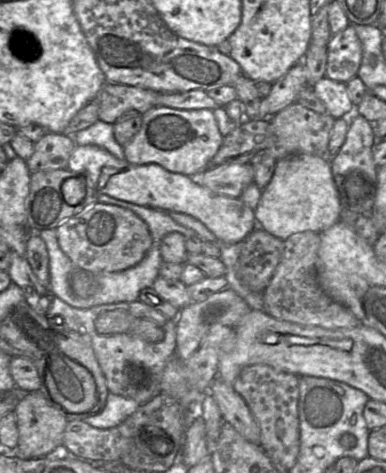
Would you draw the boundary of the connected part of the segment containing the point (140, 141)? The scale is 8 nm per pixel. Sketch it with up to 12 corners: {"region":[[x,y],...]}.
{"region":[[156,106],[125,160],[199,178],[222,144],[213,110]]}

